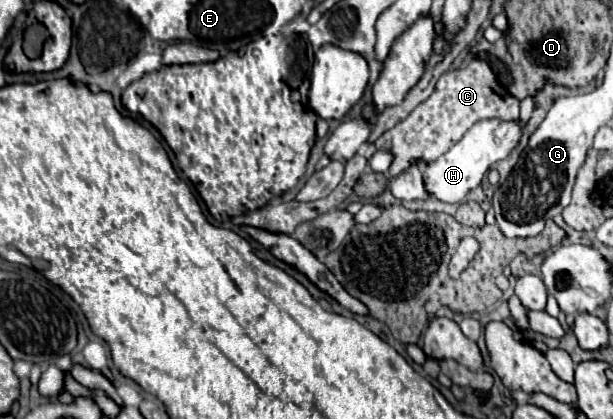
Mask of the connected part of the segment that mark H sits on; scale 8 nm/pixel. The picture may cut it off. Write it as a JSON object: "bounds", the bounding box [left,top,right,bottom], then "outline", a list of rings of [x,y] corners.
{"bounds":[421,119,521,203],"outline":[[[495,119],[477,121],[455,147],[451,147],[437,161],[421,167],[425,191],[443,203],[461,203],[471,189],[479,187],[489,167],[511,153],[511,149],[519,143],[519,137],[521,137],[521,127],[517,121],[515,123],[503,123]]]}

